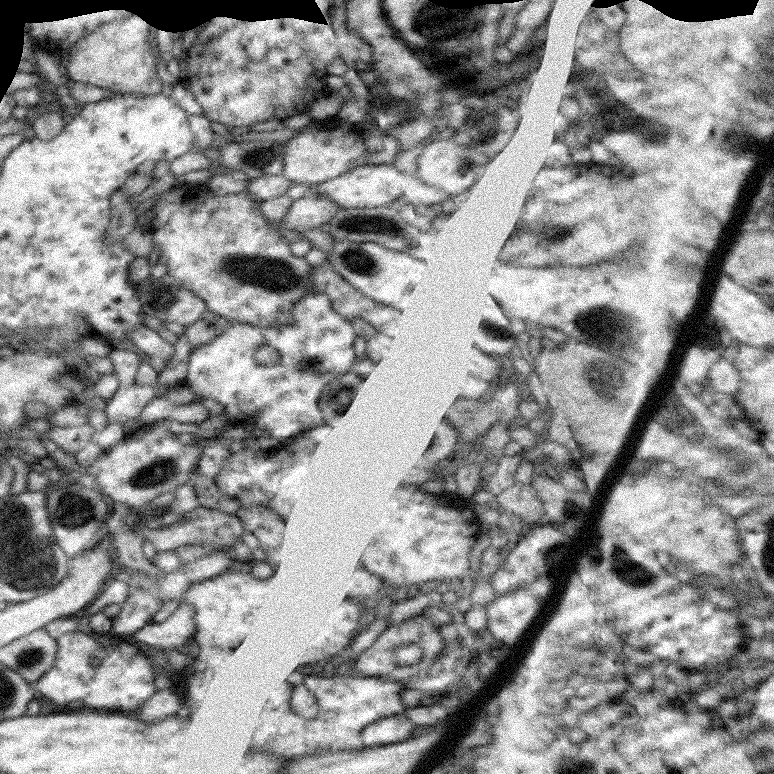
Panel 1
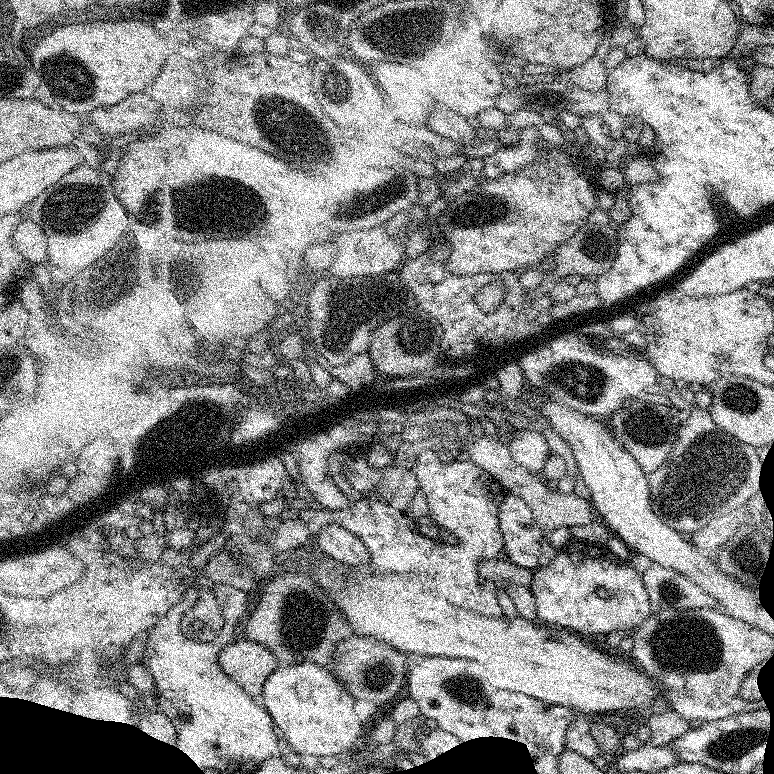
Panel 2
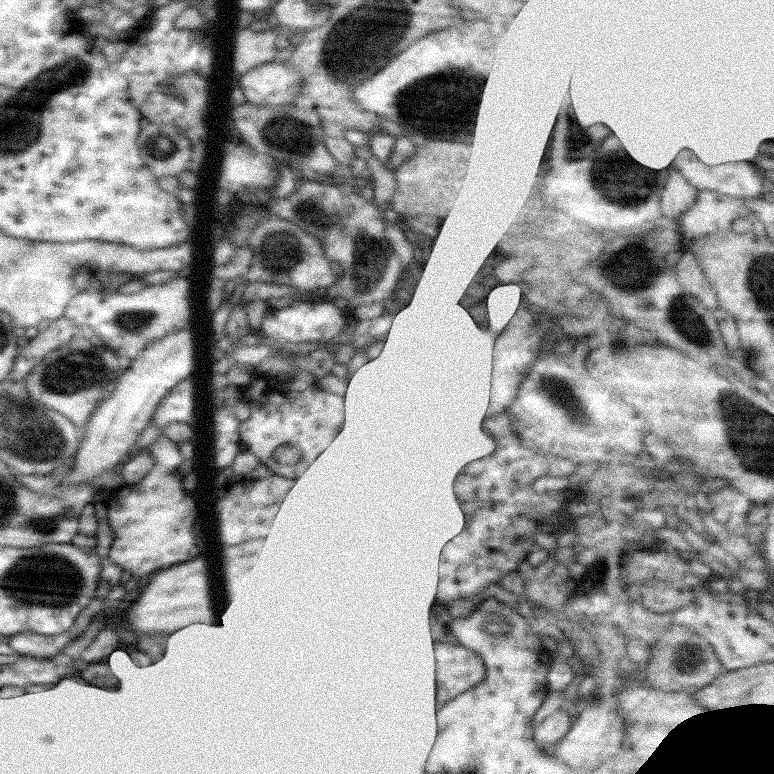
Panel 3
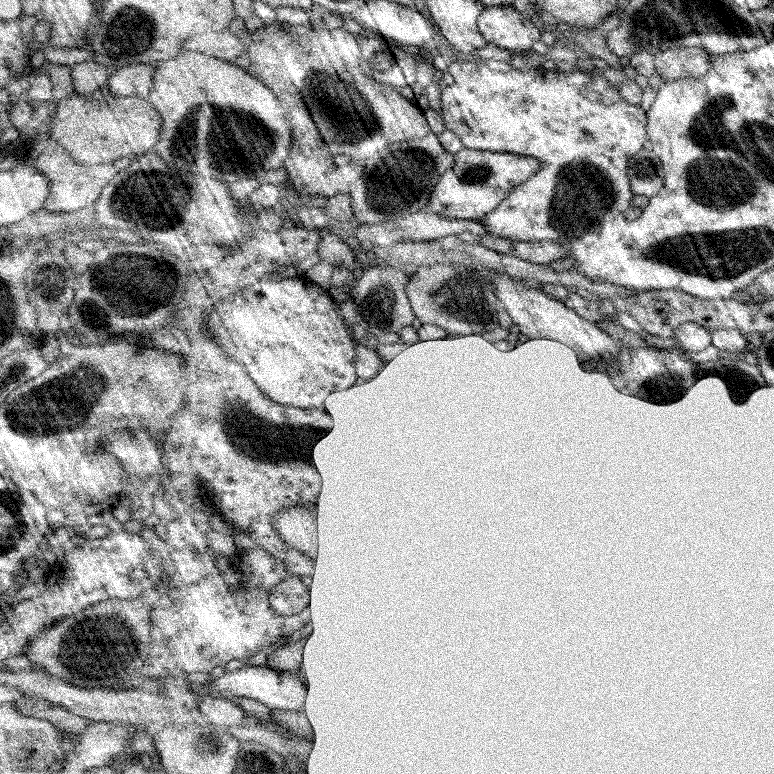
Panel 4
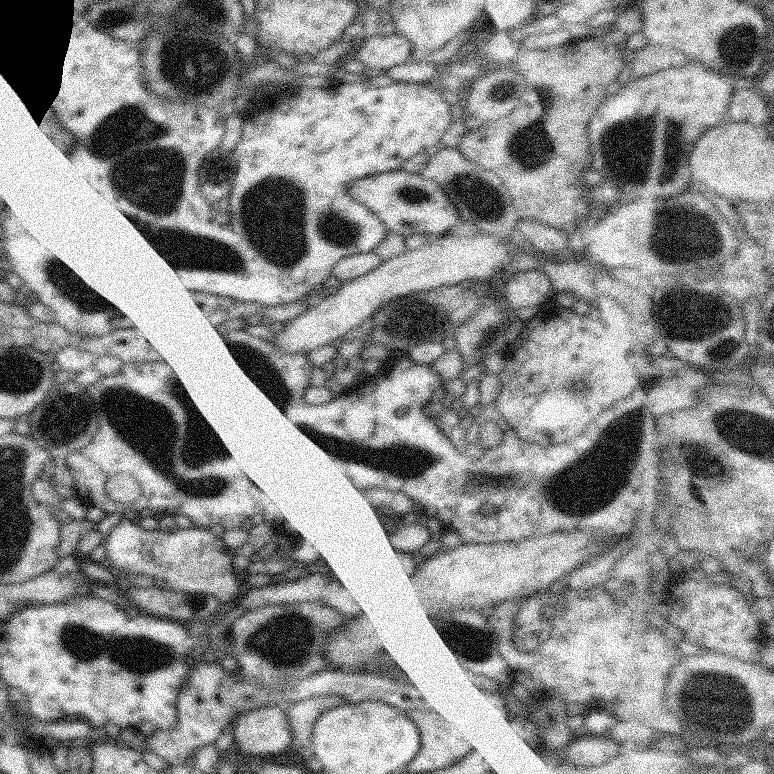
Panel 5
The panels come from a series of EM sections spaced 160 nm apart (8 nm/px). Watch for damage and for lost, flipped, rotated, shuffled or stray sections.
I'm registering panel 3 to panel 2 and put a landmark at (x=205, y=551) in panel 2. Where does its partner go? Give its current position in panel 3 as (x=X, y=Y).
(x=494, y=563)

